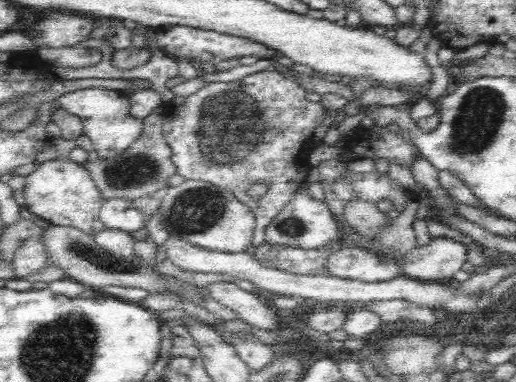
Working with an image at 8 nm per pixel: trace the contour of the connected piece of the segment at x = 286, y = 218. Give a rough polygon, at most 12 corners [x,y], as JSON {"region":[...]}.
{"region":[[310,167],[265,241],[306,249],[342,238],[328,203],[308,193]]}

